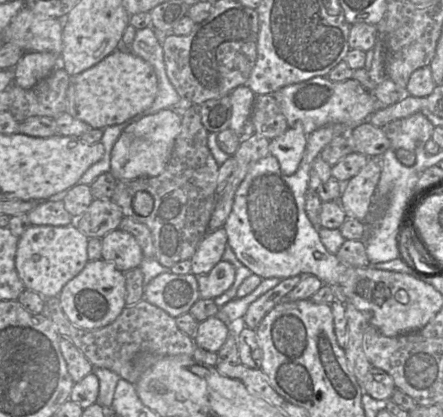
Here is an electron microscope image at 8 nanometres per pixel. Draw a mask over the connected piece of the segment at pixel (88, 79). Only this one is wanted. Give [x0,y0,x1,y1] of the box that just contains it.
[66,49,158,129]

